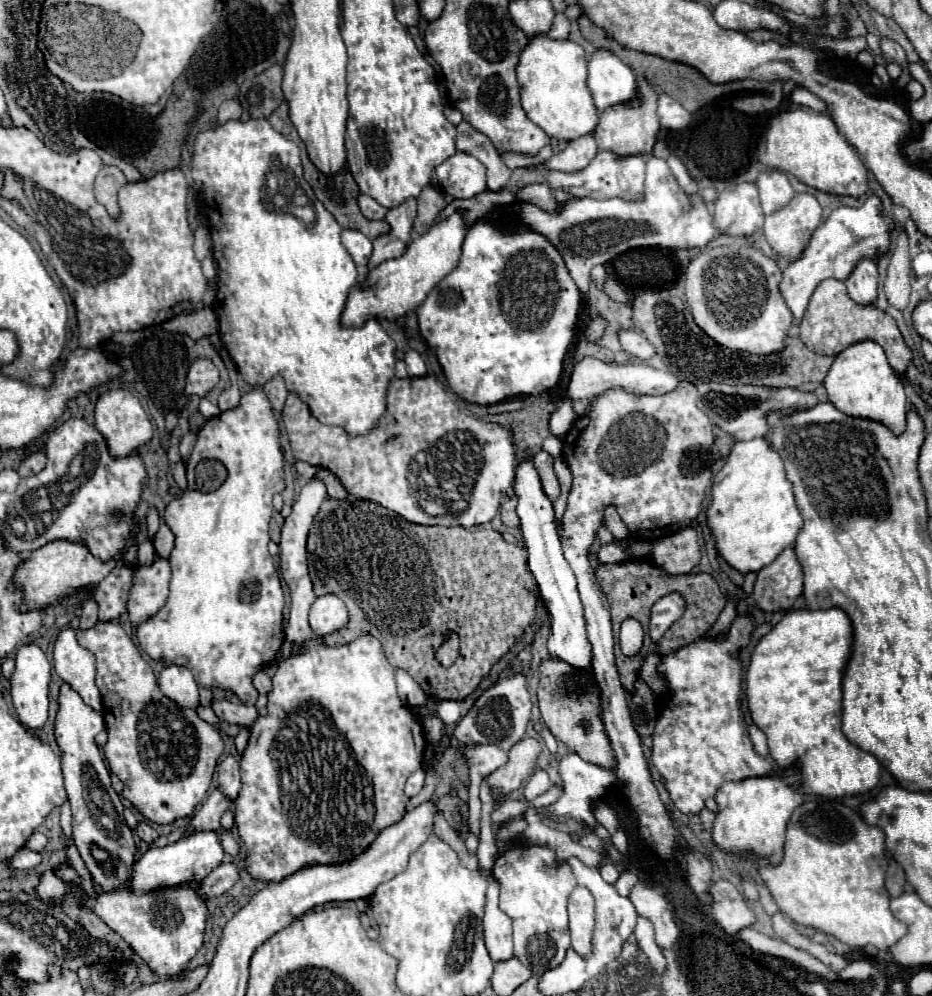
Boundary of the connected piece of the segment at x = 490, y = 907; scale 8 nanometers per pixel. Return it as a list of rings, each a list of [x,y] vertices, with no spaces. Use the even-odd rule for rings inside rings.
[[[489,878],[483,926],[485,926],[485,946],[489,950],[491,960],[495,964],[509,960],[513,956],[511,922],[509,916],[499,910],[499,886],[495,878]]]

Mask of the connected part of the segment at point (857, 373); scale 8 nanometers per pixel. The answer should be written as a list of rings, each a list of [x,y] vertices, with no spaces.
[[[865,340],[845,348],[841,354],[837,354],[823,386],[833,406],[843,414],[881,422],[897,436],[905,430],[905,424],[907,424],[905,422],[905,416],[907,416],[905,388],[899,382],[893,368],[889,366],[887,356],[879,344]]]

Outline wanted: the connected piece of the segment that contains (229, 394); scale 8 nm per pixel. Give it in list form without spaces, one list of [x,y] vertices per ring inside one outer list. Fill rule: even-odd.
[[[229,364],[227,369],[230,371],[229,378],[231,380],[231,386],[229,389],[224,390],[218,398],[218,407],[221,412],[225,412],[225,410],[238,406],[241,397],[241,393],[236,381],[238,378],[236,368],[233,366],[233,364]]]

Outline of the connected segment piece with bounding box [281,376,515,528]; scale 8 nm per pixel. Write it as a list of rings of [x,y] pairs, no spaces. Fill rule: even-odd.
[[[433,376],[421,378],[393,378],[387,390],[387,410],[369,434],[349,436],[341,426],[325,426],[313,418],[309,406],[289,394],[281,420],[287,428],[291,448],[297,460],[305,460],[319,468],[331,470],[345,490],[359,498],[381,504],[383,508],[403,516],[405,520],[421,526],[463,526],[473,528],[487,524],[495,518],[501,498],[515,476],[515,446],[511,432],[499,424],[483,422],[471,414],[463,414],[455,400],[447,394],[445,386]]]

